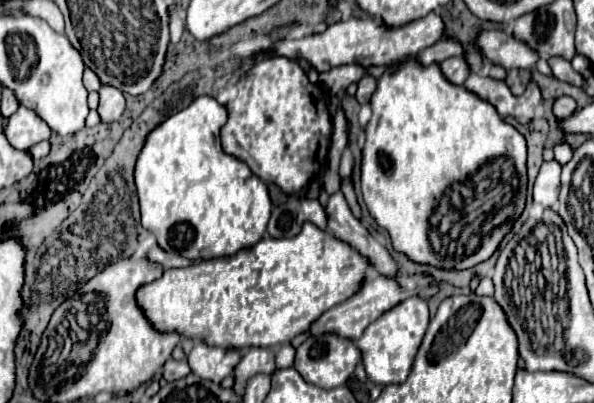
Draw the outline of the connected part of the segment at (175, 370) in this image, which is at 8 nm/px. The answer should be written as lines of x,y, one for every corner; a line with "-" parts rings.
167,360
165,362
165,372
163,372
163,378
167,380
167,382
173,382
173,380
179,380
179,378
185,378
187,374
191,374
191,368
189,368
189,364
187,364
187,360
181,360
181,362
177,362
177,360

